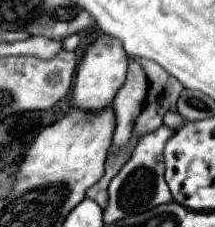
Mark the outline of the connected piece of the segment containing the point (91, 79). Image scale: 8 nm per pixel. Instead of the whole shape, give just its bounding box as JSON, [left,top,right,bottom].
[71,36,127,114]

